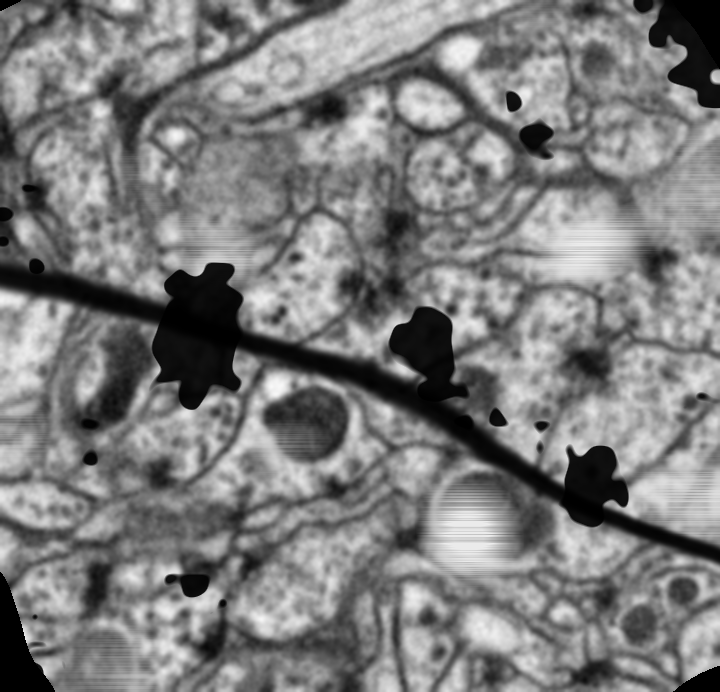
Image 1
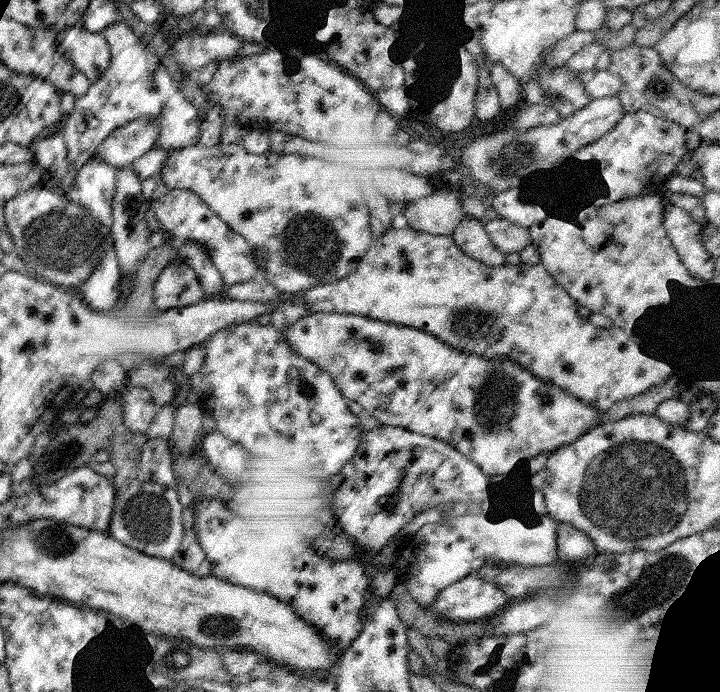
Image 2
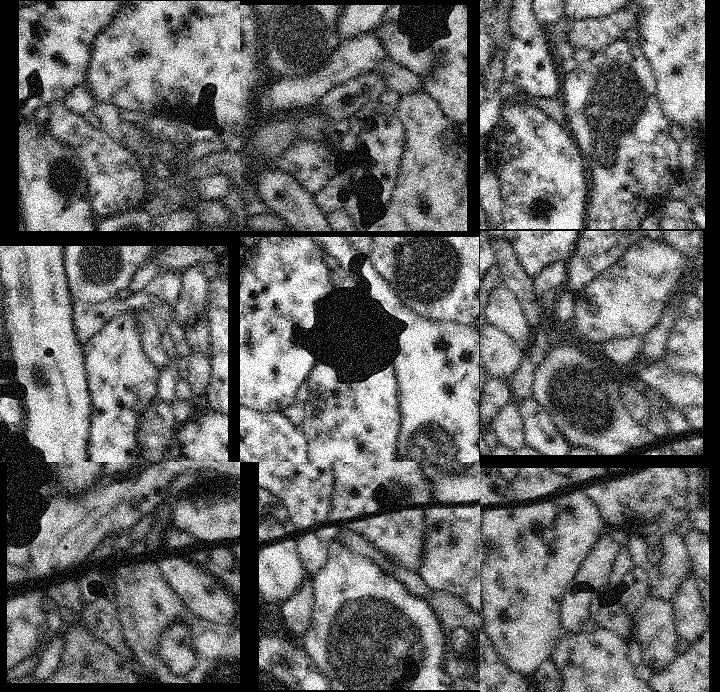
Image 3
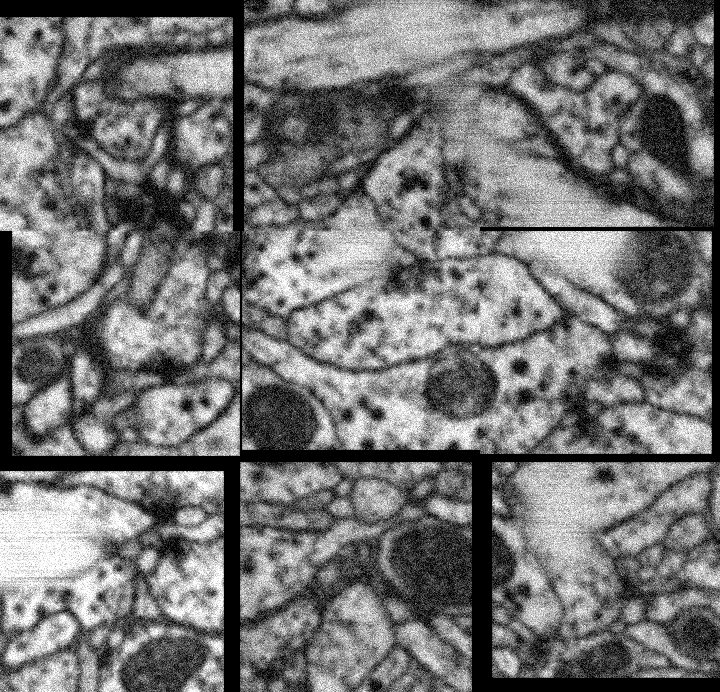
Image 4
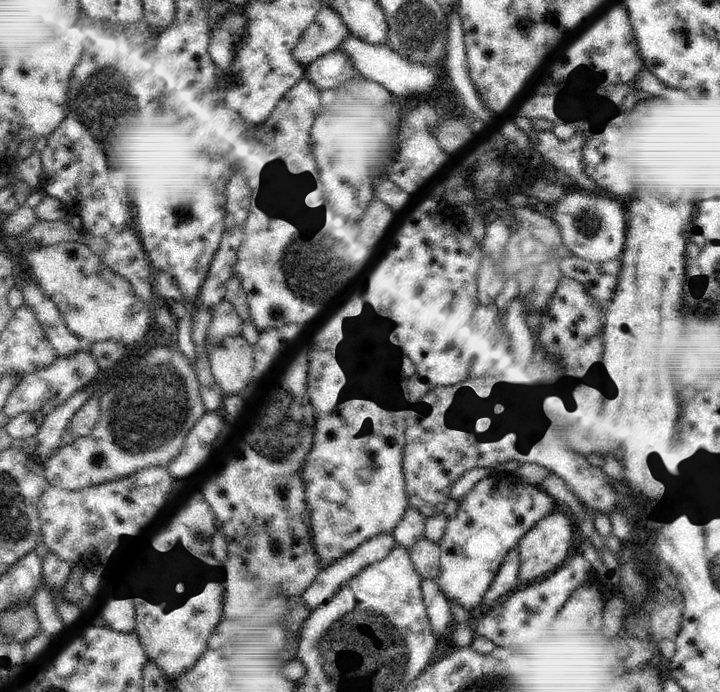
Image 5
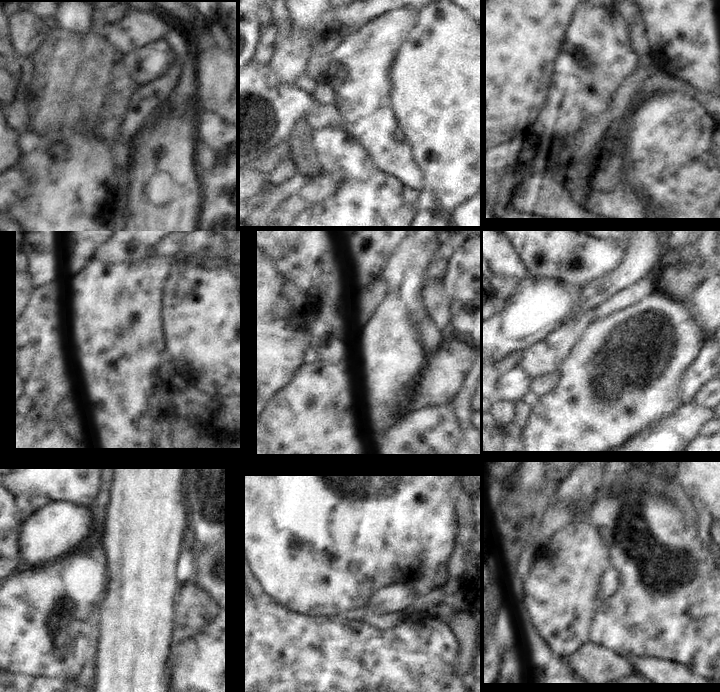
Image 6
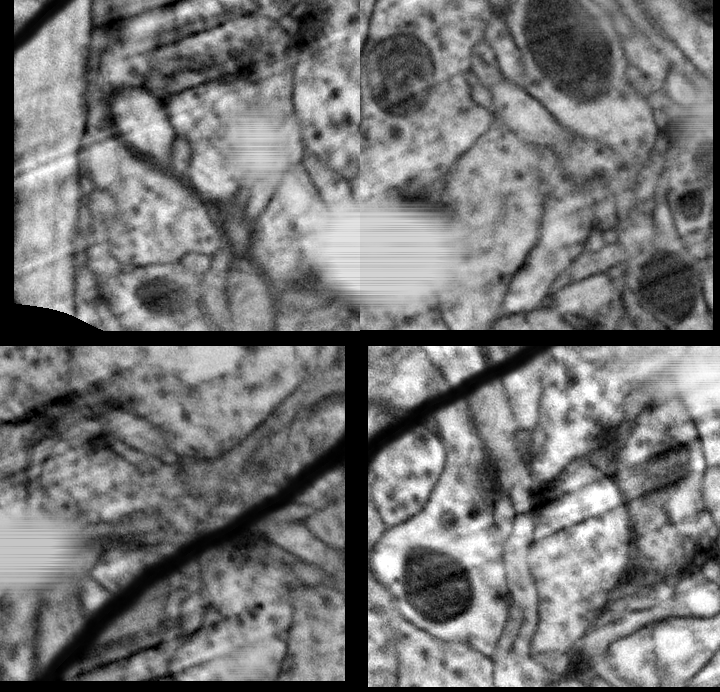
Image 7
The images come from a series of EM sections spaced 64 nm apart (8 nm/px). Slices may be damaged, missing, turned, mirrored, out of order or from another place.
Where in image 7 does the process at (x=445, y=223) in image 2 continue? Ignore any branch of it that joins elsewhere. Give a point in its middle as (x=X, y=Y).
(x=518, y=680)

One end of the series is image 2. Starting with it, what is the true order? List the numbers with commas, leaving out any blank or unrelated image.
2, 3, 5, 4, 7, 1, 6

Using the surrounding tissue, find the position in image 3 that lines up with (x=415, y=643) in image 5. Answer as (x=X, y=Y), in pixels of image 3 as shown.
(x=322, y=634)

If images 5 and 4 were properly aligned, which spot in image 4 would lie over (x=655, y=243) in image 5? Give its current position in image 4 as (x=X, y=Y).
(x=199, y=75)

